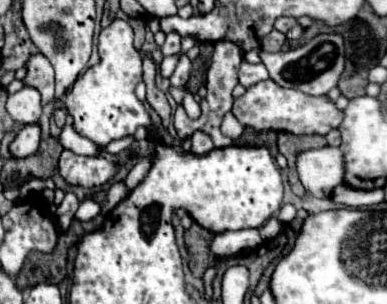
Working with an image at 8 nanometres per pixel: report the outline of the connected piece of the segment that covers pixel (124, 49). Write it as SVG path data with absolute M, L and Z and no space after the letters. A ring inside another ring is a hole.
M113 20L99 34L101 62L91 66L77 78L69 94L65 96L65 108L73 116L73 128L89 138L89 132L99 134L131 134L137 124L151 124L143 102L135 96L135 84L143 80L143 60L133 46L133 28L125 20Z

